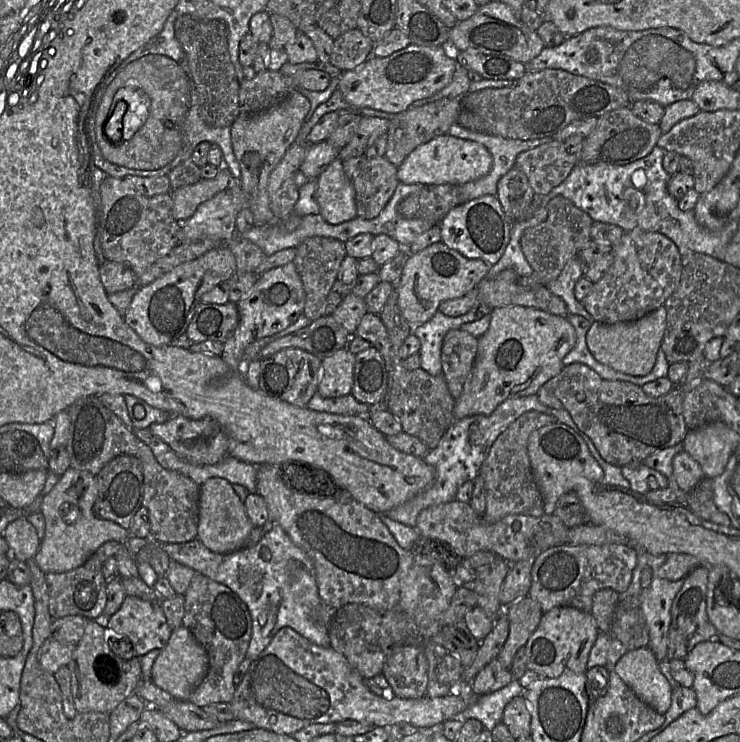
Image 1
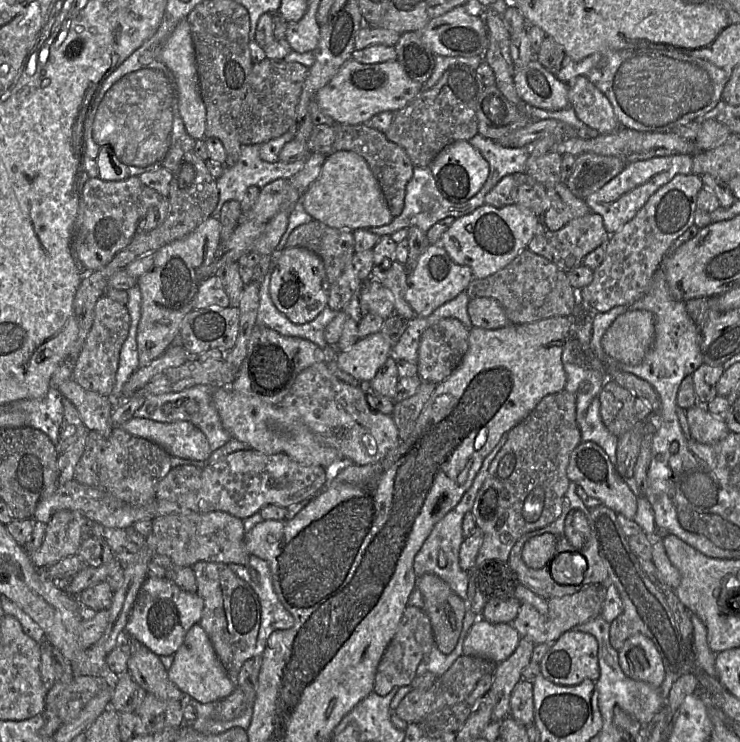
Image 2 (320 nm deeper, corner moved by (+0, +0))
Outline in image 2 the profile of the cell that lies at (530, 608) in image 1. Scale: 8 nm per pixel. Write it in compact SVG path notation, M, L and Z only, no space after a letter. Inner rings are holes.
M521 637L515 651L496 665L492 687L488 695L493 699L492 720L502 721L510 716L510 699L522 670L530 663L535 644Z

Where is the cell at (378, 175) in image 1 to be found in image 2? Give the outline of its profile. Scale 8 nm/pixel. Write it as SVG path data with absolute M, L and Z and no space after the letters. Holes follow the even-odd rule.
M334 124L333 127L335 129L335 140L332 151L352 151L362 156L379 182L391 214L393 217L400 215L404 208L406 186L414 172L414 165L406 151L389 141L383 132L366 124Z

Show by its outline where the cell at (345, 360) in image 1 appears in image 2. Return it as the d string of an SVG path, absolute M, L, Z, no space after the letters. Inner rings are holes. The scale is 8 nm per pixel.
M377 332L359 339L345 351L338 351L336 363L355 379L370 382L390 357L391 350L392 346Z

